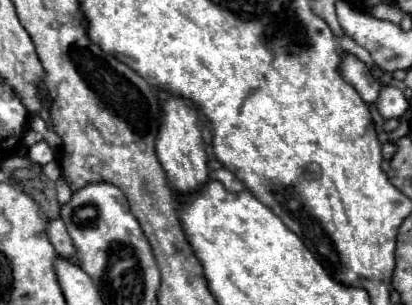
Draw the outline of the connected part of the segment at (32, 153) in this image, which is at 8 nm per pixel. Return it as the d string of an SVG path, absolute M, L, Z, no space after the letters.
M43 140L43 142L39 142L39 144L35 144L35 146L31 146L27 150L27 160L35 162L39 166L45 166L45 164L49 164L49 162L55 160L55 150Z

